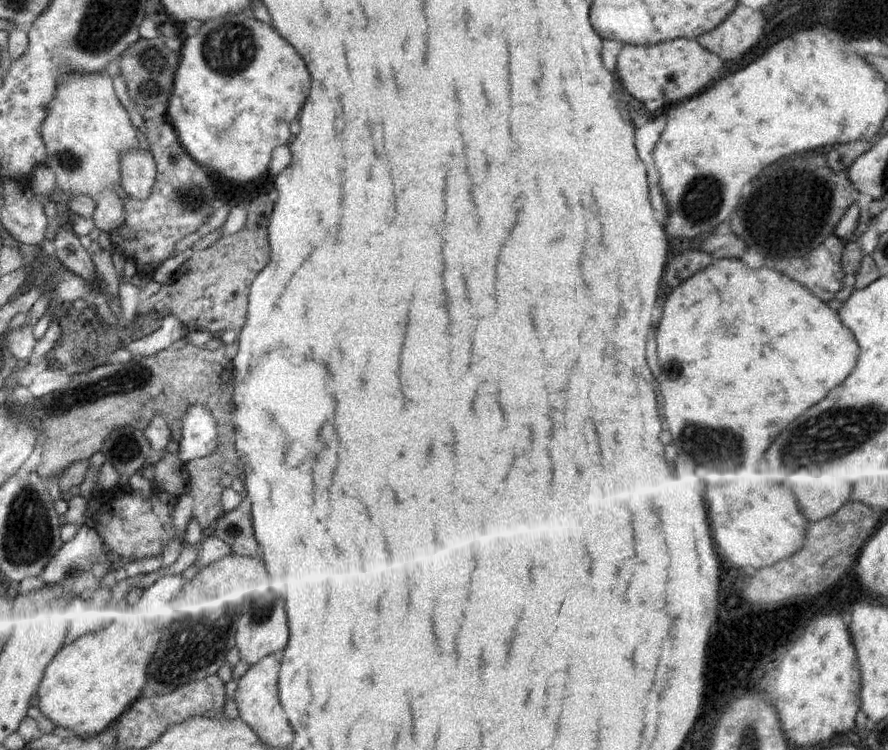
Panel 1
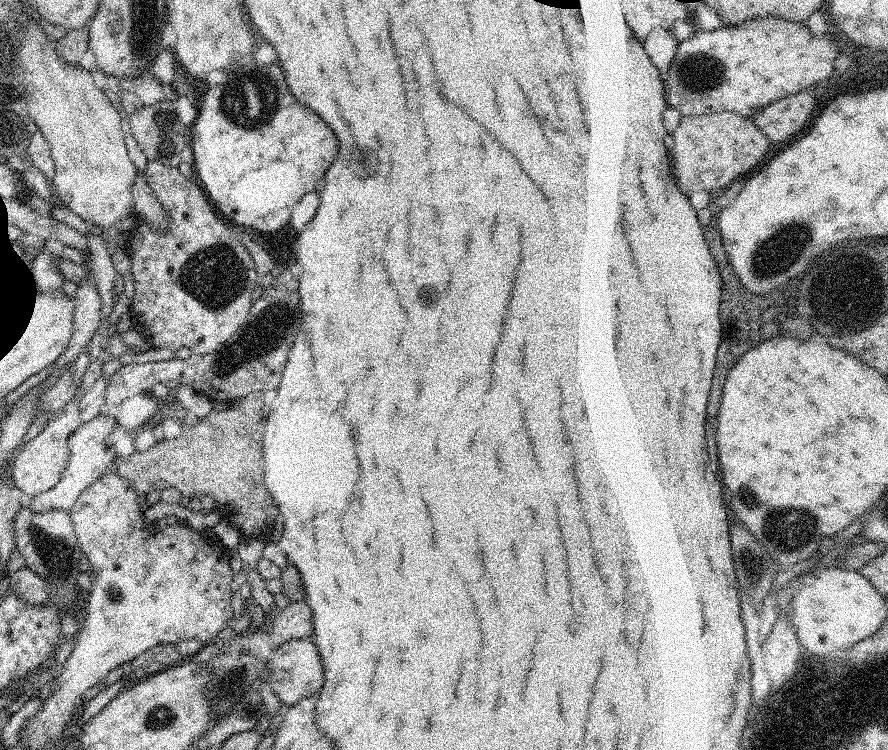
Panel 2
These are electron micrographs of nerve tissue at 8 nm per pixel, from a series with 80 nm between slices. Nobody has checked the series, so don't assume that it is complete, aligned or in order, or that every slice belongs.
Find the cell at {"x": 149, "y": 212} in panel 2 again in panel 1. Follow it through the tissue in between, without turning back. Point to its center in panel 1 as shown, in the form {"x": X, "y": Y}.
{"x": 138, "y": 172}

